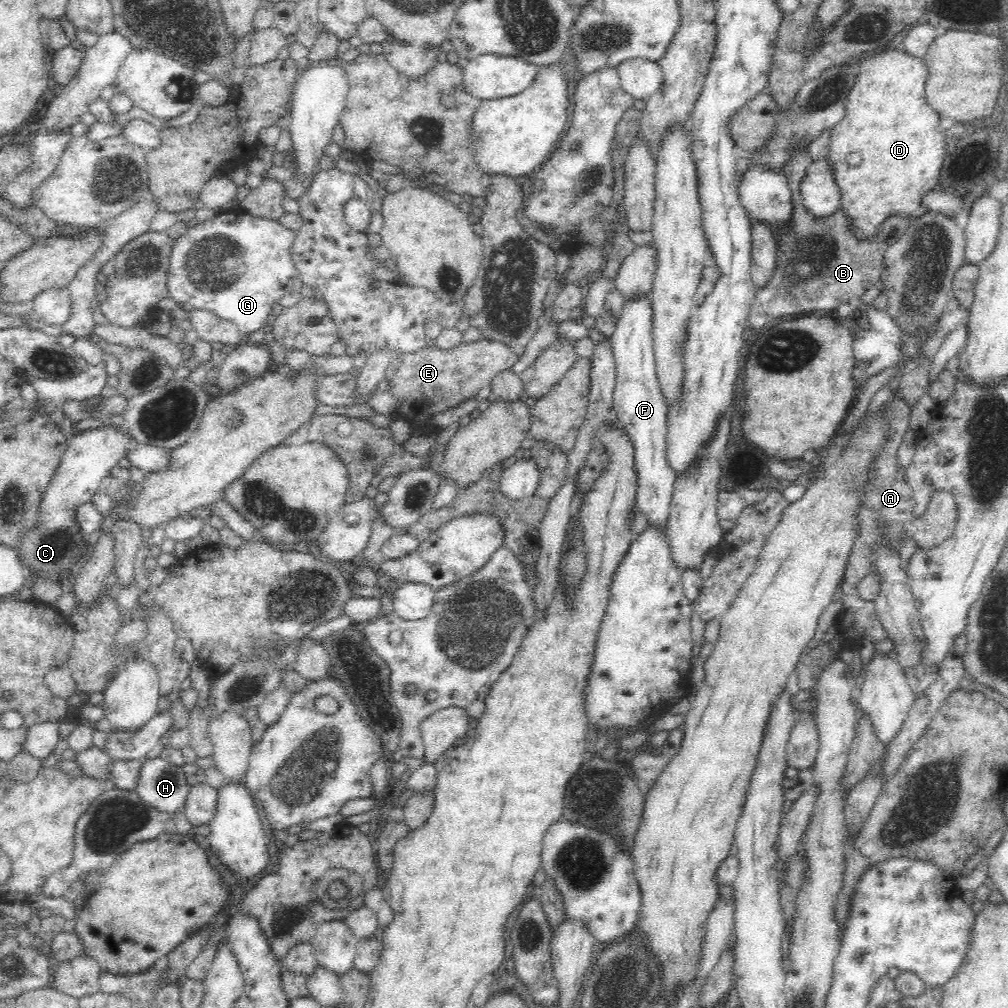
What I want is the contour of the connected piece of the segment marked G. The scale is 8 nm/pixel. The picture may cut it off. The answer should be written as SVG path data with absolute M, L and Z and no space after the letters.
M234 207L198 222L174 241L167 270L167 296L178 306L206 309L232 322L246 338L259 329L267 329L267 318L274 304L290 292L300 292L302 282L290 260L289 250L296 233L278 221L252 216Z

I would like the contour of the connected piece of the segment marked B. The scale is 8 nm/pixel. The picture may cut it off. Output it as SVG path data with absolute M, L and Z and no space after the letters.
M802 150L798 158L782 168L794 199L792 234L779 236L777 232L772 233L774 240L780 241L777 244L776 271L773 279L758 290L749 306L748 334L754 330L758 334L760 326L765 326L778 316L800 316L800 312L810 310L832 312L840 304L850 302L854 296L862 296L880 281L880 274L884 270L884 251L907 229L909 220L892 216L886 218L876 237L860 240L853 235L848 217L841 210L830 218L816 220L806 210L801 199L801 183L810 163L807 150Z

